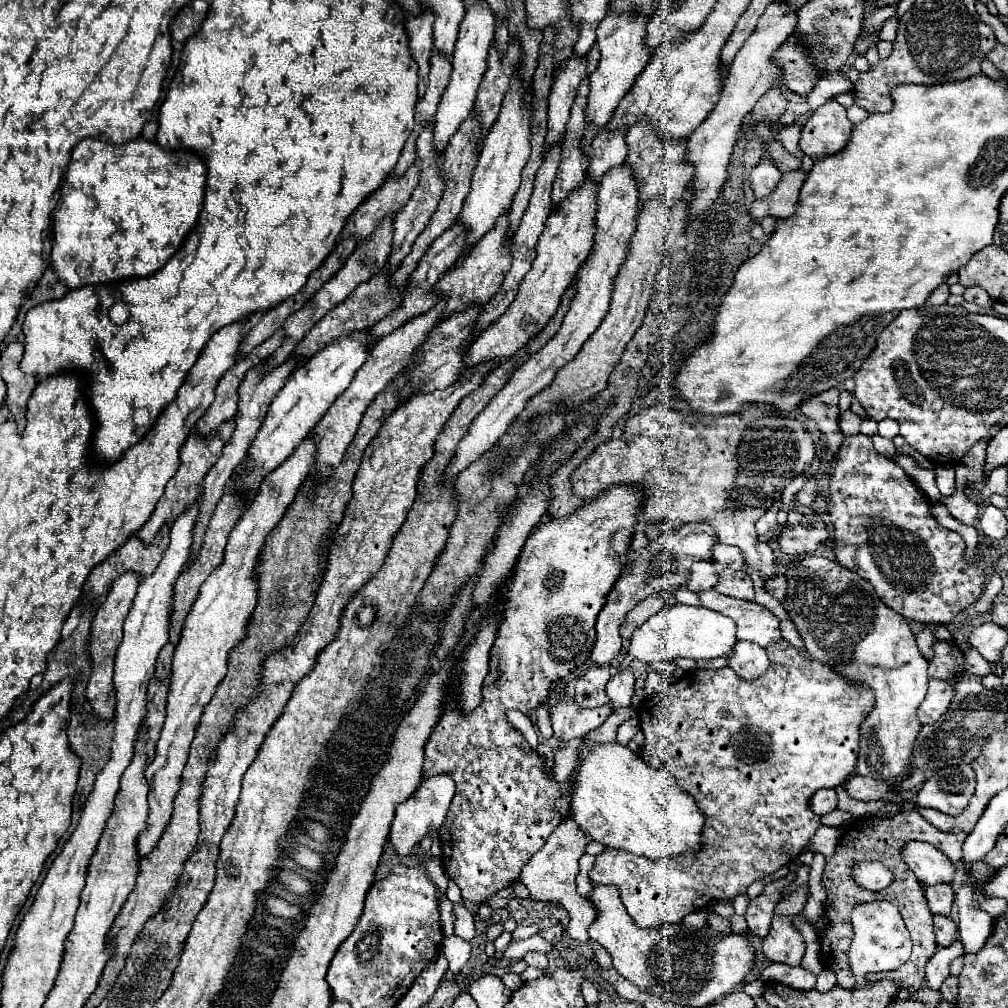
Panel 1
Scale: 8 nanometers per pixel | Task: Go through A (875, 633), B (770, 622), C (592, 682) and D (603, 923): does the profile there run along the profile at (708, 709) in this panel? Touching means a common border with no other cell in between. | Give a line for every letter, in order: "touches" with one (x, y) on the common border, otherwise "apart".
A: touches (850, 681)
B: touches (774, 642)
C: apart
D: touches (627, 911)

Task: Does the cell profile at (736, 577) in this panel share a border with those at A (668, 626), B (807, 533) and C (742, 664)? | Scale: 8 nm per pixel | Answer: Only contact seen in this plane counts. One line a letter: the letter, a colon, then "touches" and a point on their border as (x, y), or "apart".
A: apart
B: apart
C: apart

